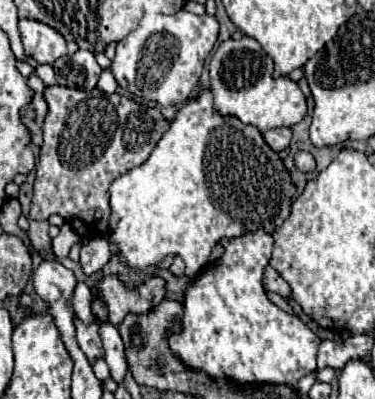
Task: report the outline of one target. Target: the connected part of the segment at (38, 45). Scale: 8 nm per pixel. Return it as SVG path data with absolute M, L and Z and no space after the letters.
M20 19L20 37L26 53L38 63L54 63L68 53L66 39L50 25L32 19Z

